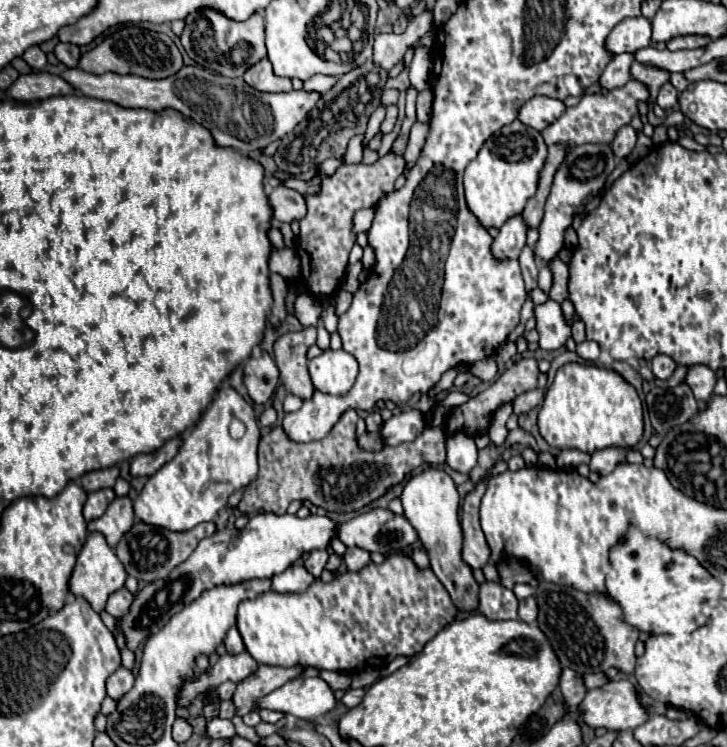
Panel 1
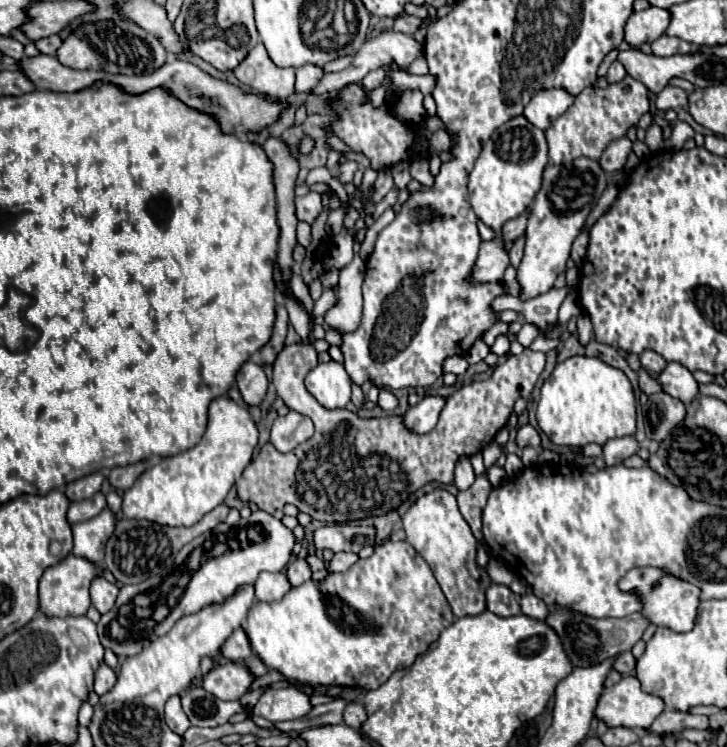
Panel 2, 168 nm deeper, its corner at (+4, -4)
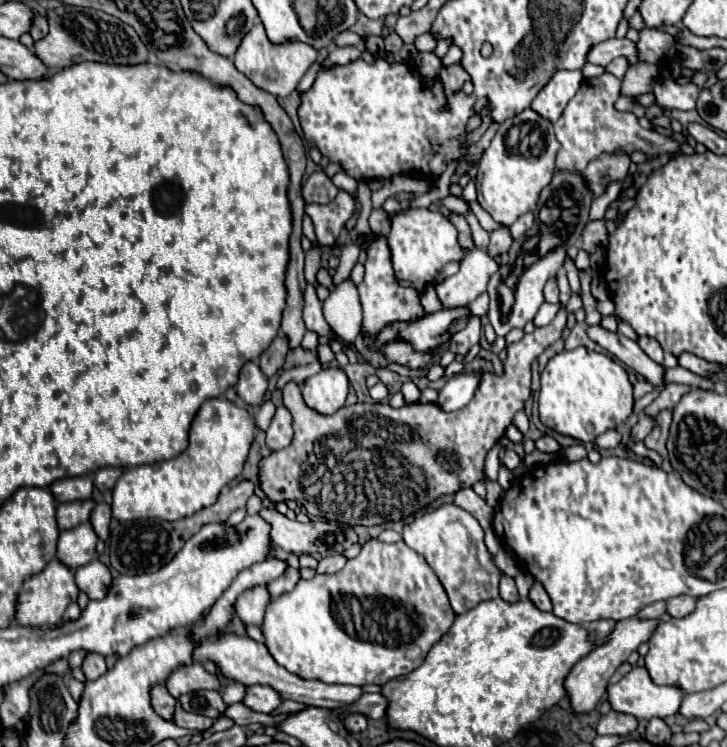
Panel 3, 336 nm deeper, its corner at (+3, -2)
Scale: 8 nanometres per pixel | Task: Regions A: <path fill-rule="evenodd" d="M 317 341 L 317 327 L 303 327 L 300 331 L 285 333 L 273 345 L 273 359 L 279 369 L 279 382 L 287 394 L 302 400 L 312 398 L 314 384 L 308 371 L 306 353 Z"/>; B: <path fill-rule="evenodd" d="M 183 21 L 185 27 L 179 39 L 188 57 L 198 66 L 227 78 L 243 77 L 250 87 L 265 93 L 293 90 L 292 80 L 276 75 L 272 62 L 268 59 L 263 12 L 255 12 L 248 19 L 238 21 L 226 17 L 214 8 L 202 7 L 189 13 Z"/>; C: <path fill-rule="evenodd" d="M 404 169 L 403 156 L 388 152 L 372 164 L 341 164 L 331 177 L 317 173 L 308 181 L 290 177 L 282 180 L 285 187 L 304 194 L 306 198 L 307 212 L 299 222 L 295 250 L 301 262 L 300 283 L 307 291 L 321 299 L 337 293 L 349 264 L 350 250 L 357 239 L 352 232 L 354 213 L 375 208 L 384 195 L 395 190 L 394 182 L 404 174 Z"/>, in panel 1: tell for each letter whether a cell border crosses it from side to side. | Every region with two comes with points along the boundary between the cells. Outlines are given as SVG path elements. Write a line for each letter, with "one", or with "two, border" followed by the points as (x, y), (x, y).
A: one
B: two, border (266, 56), (255, 62), (243, 76)
C: two, border (320, 174), (320, 191), (305, 195)

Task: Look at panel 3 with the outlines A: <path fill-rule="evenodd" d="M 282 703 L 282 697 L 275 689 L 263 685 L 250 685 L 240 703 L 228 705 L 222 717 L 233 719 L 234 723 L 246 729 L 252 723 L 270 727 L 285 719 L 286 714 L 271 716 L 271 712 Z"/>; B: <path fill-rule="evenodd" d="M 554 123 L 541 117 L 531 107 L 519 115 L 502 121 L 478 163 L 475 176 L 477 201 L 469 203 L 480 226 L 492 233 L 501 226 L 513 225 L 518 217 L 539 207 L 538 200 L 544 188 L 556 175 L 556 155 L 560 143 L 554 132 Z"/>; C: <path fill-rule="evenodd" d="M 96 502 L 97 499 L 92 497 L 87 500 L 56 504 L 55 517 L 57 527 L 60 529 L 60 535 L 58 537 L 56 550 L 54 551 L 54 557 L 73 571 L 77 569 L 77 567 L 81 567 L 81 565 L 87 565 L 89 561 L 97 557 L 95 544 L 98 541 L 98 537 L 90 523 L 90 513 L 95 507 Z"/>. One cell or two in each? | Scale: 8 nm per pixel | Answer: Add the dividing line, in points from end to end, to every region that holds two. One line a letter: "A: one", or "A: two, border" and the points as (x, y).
A: two, border (240, 702), (253, 710), (269, 714)
B: two, border (478, 201), (489, 214), (501, 225)
C: two, border (89, 521), (87, 520), (60, 532)

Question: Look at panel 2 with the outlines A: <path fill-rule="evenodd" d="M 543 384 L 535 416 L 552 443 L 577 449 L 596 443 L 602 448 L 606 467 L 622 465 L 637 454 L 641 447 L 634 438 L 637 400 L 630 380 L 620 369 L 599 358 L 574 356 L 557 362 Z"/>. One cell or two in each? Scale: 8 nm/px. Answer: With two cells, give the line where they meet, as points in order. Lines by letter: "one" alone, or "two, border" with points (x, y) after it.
A: two, border (633, 436), (626, 435), (610, 438), (601, 446)

